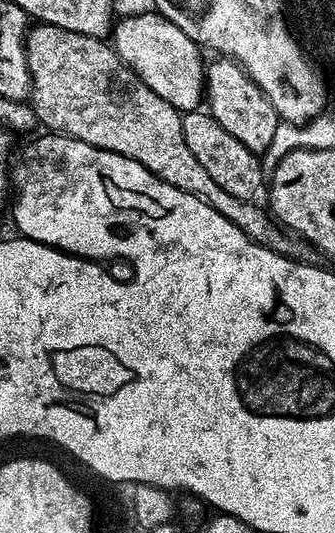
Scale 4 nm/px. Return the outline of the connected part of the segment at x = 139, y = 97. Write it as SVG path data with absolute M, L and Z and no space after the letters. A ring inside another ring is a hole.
M36 22L28 30L27 64L31 78L29 104L35 110L36 117L47 126L44 128L61 135L71 135L106 151L121 153L145 165L145 169L149 169L149 173L153 173L161 181L190 195L196 195L198 199L217 209L221 217L233 221L233 225L237 225L237 229L245 232L254 243L276 251L278 255L285 255L288 259L306 260L308 244L280 227L266 206L258 207L258 202L225 193L225 189L221 189L221 185L217 185L217 181L213 181L213 177L205 173L201 161L197 161L197 157L193 157L189 150L189 145L185 145L183 115L180 111L169 105L169 101L157 97L157 93L153 93L153 89L149 89L149 85L145 85L145 81L137 77L137 73L123 65L114 46L110 42L103 42L107 41L85 33L73 33L69 29L61 29L48 23Z

